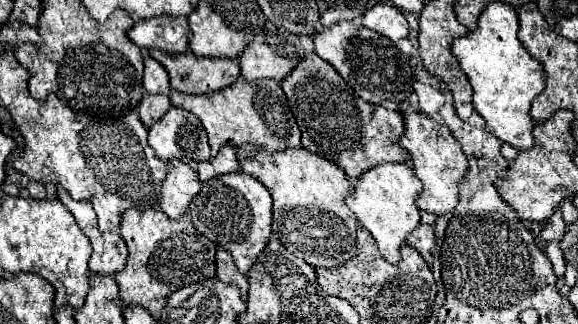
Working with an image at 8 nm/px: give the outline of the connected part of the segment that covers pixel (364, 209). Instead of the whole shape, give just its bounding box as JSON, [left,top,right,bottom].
[347,163,423,265]

